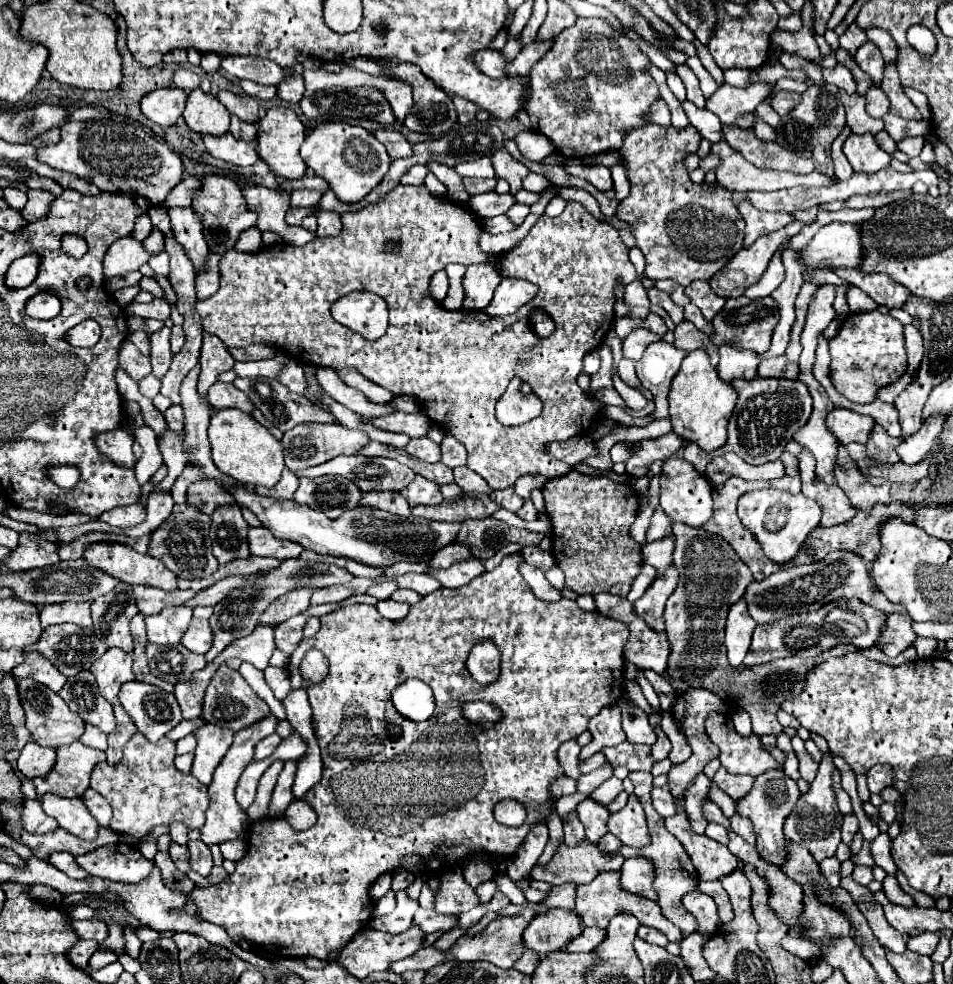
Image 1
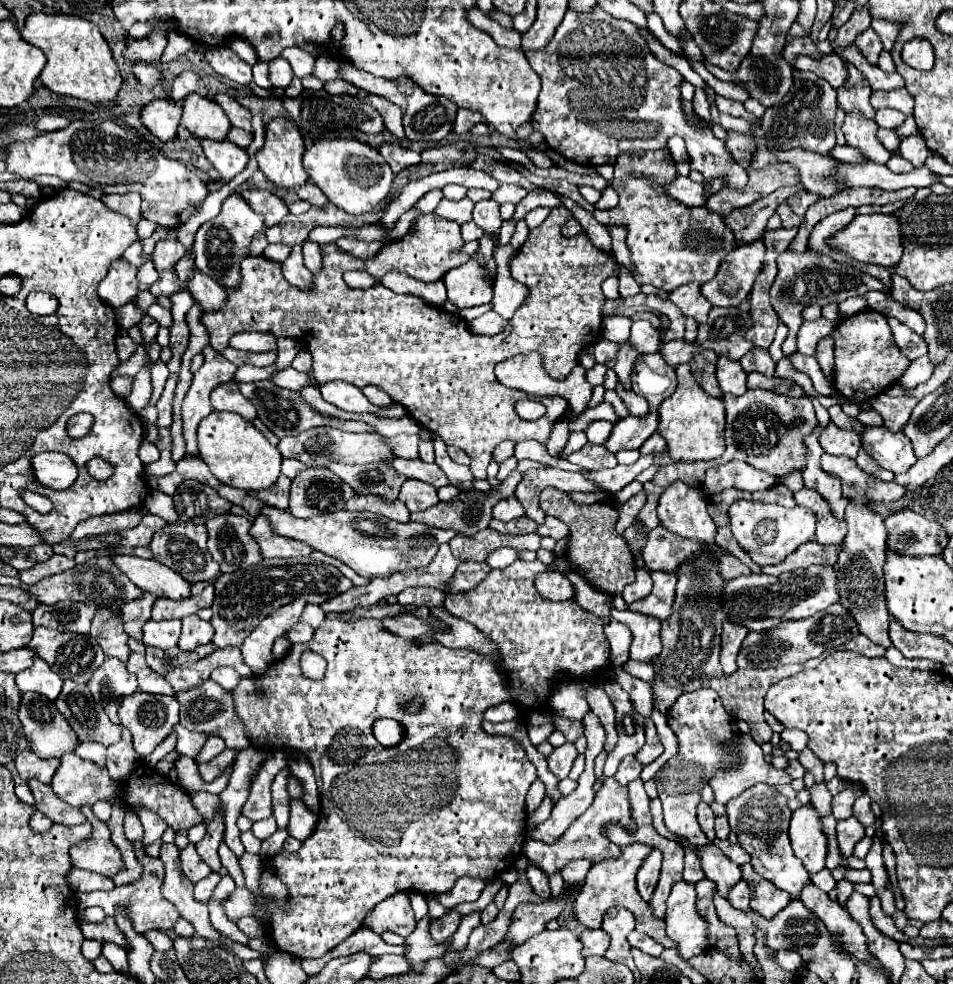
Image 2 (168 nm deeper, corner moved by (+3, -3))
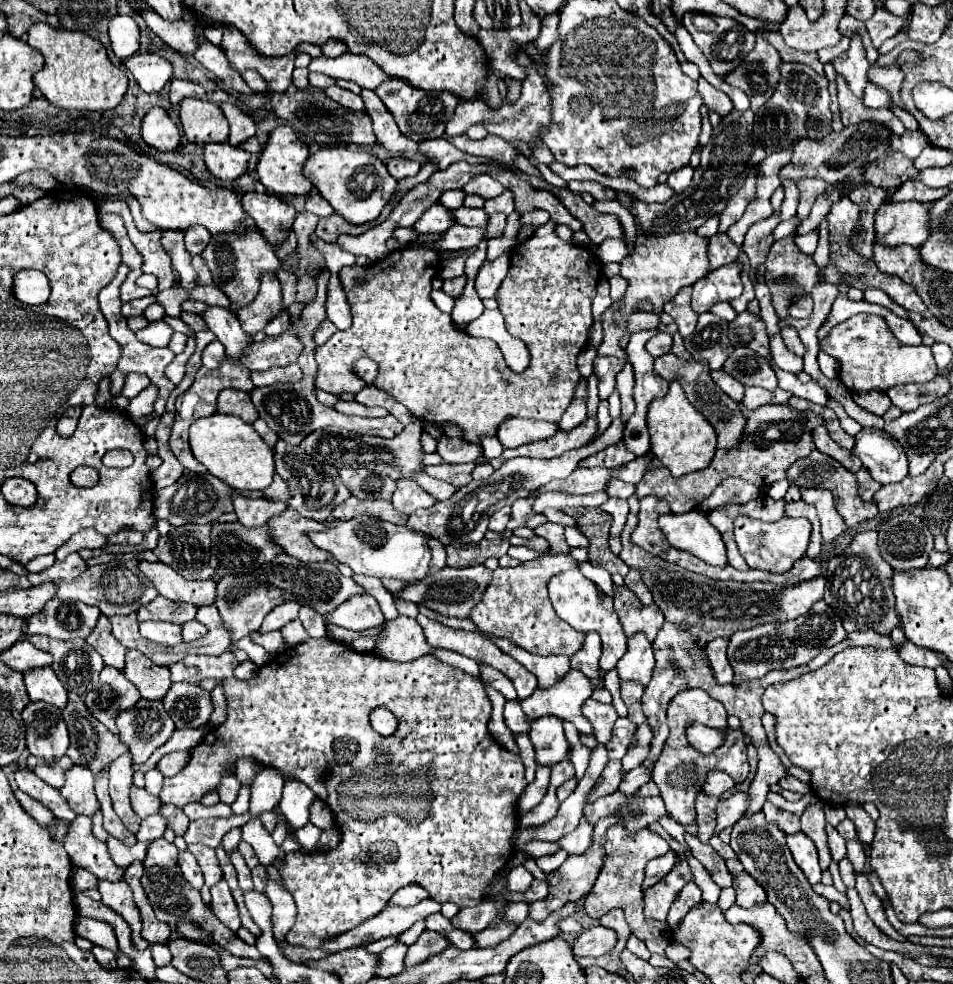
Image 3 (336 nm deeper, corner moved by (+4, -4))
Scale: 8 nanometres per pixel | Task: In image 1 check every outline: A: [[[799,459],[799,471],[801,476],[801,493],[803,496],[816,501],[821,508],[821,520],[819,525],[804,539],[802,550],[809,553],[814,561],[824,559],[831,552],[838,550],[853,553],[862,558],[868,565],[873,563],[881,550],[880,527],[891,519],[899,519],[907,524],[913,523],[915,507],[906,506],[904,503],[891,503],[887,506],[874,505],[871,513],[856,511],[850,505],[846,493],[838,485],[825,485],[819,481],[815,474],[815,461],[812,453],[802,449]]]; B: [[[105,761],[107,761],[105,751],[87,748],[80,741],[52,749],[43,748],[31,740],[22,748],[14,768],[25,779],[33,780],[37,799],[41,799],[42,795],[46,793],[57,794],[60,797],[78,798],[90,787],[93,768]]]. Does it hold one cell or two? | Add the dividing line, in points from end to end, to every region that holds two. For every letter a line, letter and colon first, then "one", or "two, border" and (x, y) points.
A: two, border (856, 511), (846, 523), (831, 526), (819, 525)
B: two, border (56, 749), (55, 763), (50, 771), (43, 776), (37, 776), (32, 779)

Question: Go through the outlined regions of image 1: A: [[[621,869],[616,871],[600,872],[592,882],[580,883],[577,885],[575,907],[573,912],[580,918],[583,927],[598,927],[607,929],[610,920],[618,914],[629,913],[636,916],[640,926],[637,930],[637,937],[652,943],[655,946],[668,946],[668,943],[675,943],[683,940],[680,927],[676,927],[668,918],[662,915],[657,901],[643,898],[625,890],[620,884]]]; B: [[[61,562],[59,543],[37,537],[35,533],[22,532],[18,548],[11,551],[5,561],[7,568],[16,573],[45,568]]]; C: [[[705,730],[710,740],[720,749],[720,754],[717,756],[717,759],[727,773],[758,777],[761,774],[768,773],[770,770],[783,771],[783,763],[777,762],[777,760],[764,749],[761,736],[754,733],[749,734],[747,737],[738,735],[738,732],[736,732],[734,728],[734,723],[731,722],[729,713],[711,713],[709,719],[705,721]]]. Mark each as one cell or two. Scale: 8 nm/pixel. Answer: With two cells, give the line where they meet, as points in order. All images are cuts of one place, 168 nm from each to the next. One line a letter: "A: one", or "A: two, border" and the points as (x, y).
A: two, border (641, 925), (655, 927), (669, 942)
B: one
C: one

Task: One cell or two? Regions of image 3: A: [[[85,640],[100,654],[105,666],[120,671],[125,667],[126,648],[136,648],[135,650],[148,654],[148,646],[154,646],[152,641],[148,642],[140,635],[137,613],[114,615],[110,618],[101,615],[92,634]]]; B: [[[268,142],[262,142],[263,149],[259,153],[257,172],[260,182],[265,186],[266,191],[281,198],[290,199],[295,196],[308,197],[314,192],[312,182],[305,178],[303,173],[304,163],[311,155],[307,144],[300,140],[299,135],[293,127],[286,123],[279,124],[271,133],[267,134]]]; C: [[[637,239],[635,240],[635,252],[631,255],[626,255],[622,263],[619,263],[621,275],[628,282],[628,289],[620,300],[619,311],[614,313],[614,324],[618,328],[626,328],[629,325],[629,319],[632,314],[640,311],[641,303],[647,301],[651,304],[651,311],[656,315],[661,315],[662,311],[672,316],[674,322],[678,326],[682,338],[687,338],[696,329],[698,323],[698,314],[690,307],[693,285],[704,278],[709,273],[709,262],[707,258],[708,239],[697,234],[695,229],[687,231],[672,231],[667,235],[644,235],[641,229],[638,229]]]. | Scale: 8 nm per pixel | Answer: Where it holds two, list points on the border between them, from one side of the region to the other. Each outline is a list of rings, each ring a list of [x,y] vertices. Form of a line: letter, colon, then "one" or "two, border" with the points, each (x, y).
A: two, border (109, 618), (108, 624), (111, 633), (125, 648)
B: one
C: two, border (692, 286), (685, 285), (663, 306), (663, 310)

